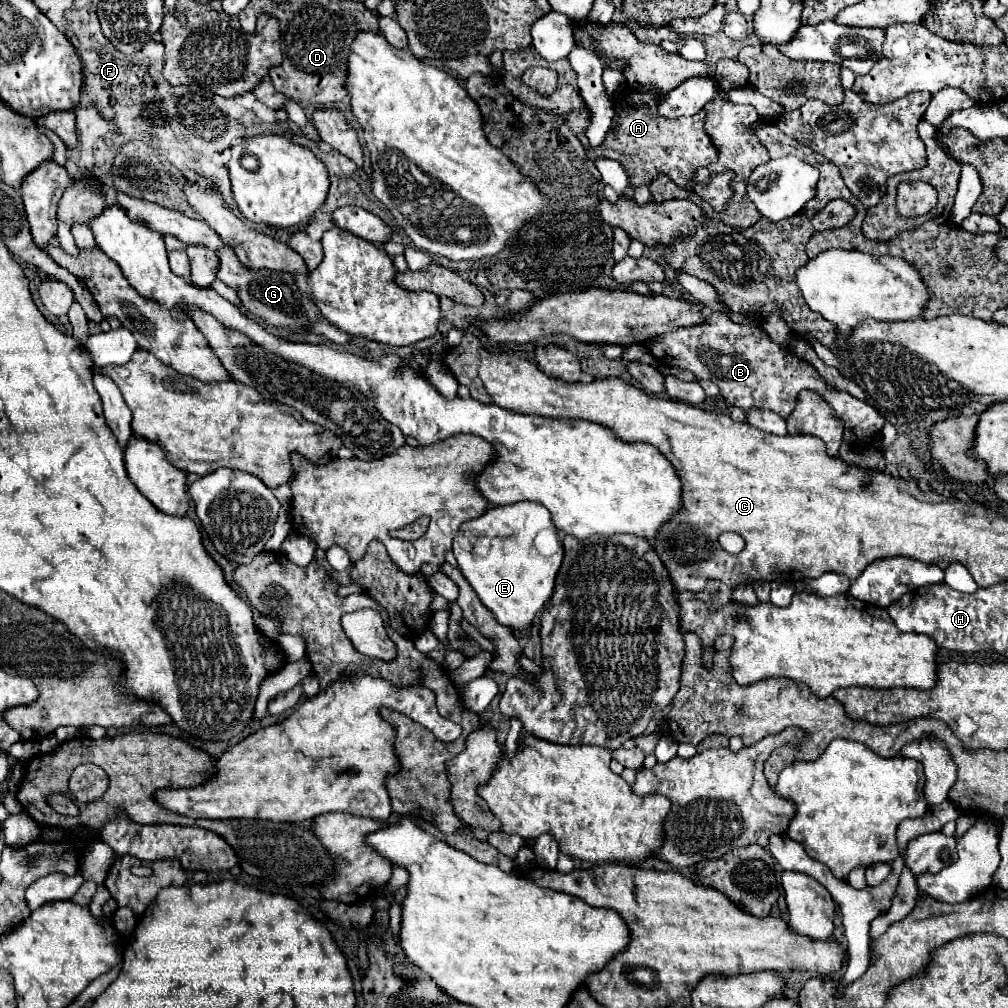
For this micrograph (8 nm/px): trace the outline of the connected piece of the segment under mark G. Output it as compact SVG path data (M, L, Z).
M230 246L220 248L220 266L218 266L218 280L222 280L224 284L228 284L230 288L236 290L238 298L242 300L242 306L252 312L254 316L264 318L268 324L274 326L286 326L292 332L304 332L304 324L306 322L316 322L322 320L318 308L300 294L300 290L296 288L294 276L288 272L278 272L278 270L252 270L246 268L238 258L236 252Z

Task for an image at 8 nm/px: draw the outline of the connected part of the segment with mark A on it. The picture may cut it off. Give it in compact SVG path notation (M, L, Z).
M648 90L646 92L646 106L644 102L620 102L614 104L614 128L606 134L604 142L598 148L588 148L586 154L592 162L598 158L612 158L620 160L626 172L630 174L630 188L640 186L646 180L654 180L660 172L668 174L668 178L683 188L692 189L698 196L707 201L712 207L721 212L725 209L727 202L733 196L730 186L735 177L733 171L725 171L712 177L708 185L700 185L693 181L696 168L708 166L712 162L718 162L716 148L706 146L708 136L704 132L704 110L700 110L694 116L688 118L662 118L658 116L658 92Z

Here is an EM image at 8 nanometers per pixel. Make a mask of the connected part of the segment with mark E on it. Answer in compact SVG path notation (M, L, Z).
M540 502L512 504L512 536L488 536L494 532L508 532L508 524L500 510L496 512L496 528L492 528L490 516L494 514L484 514L484 524L482 518L464 522L454 536L452 552L460 572L476 590L482 604L496 616L496 620L510 628L526 628L534 616L544 610L552 596L554 578L562 564L562 548L552 556L542 556L534 548L534 538L540 530L554 530L550 512Z

